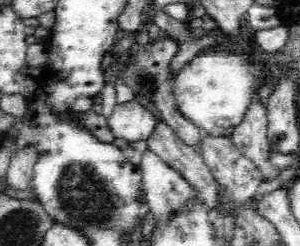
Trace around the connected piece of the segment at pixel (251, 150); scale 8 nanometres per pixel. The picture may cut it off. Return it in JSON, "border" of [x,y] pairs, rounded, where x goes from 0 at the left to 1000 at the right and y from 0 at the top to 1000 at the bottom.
{"border":[[[850,346],[837,419],[830,419],[803,500],[780,516],[767,561],[803,626],[860,679],[880,736],[903,736],[903,728],[917,728],[917,711],[930,703],[933,687],[917,683],[893,654],[900,589],[890,569],[890,512],[887,431],[867,407],[863,346]]]}

